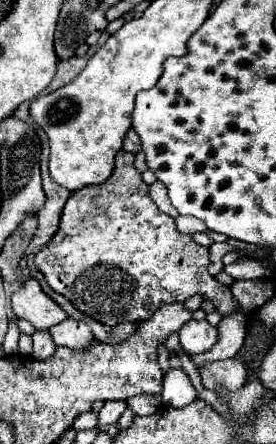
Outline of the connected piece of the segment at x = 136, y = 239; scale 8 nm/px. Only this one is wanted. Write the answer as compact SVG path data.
M121 150L115 160L115 170L107 182L79 188L69 196L61 212L59 230L53 240L35 254L37 270L45 276L47 284L55 292L63 294L77 310L111 328L123 322L143 322L151 318L161 304L185 302L195 294L203 300L211 300L221 316L237 312L231 288L207 272L209 250L195 244L191 236L177 232L175 220L159 212L155 202L149 198L149 186L143 182L141 172L133 166L133 160L135 154Z

